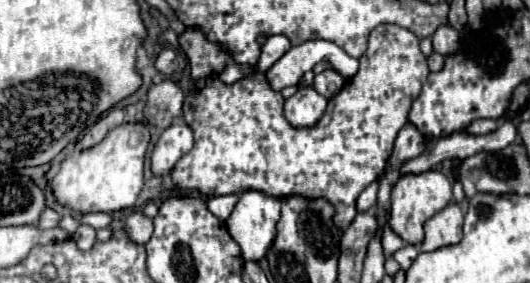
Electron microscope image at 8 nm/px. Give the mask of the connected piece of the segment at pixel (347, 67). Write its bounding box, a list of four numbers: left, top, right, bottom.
[265,40,359,92]

